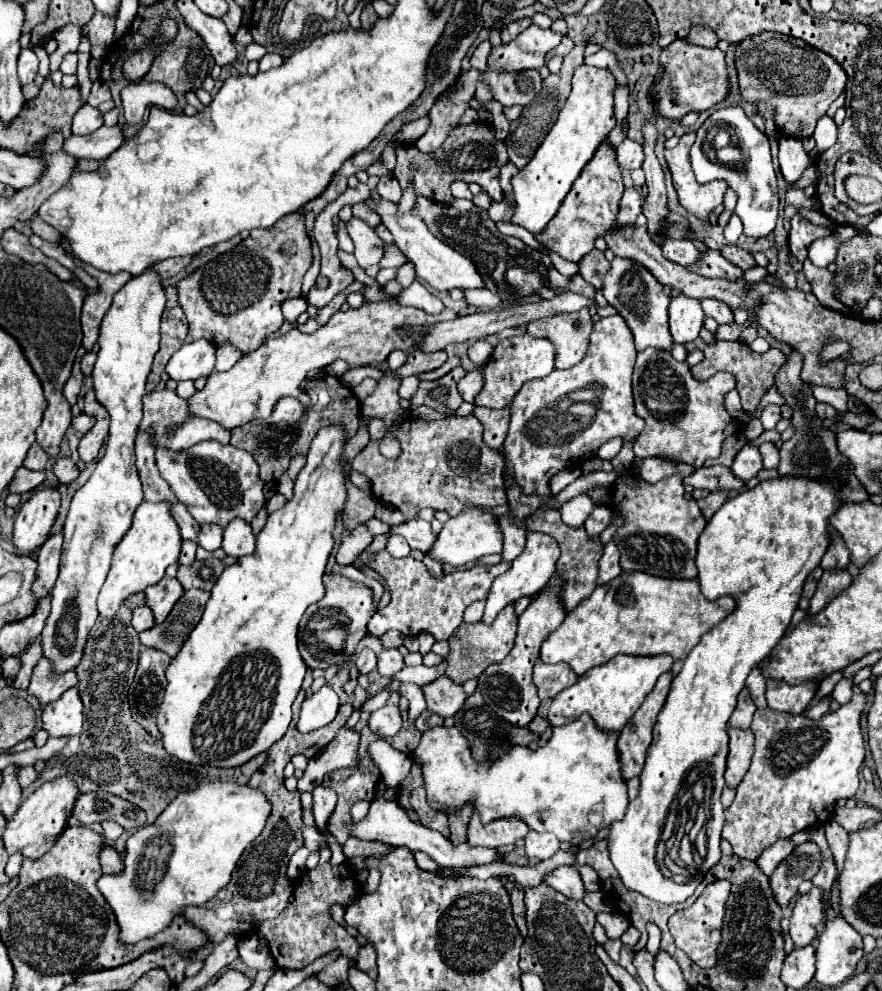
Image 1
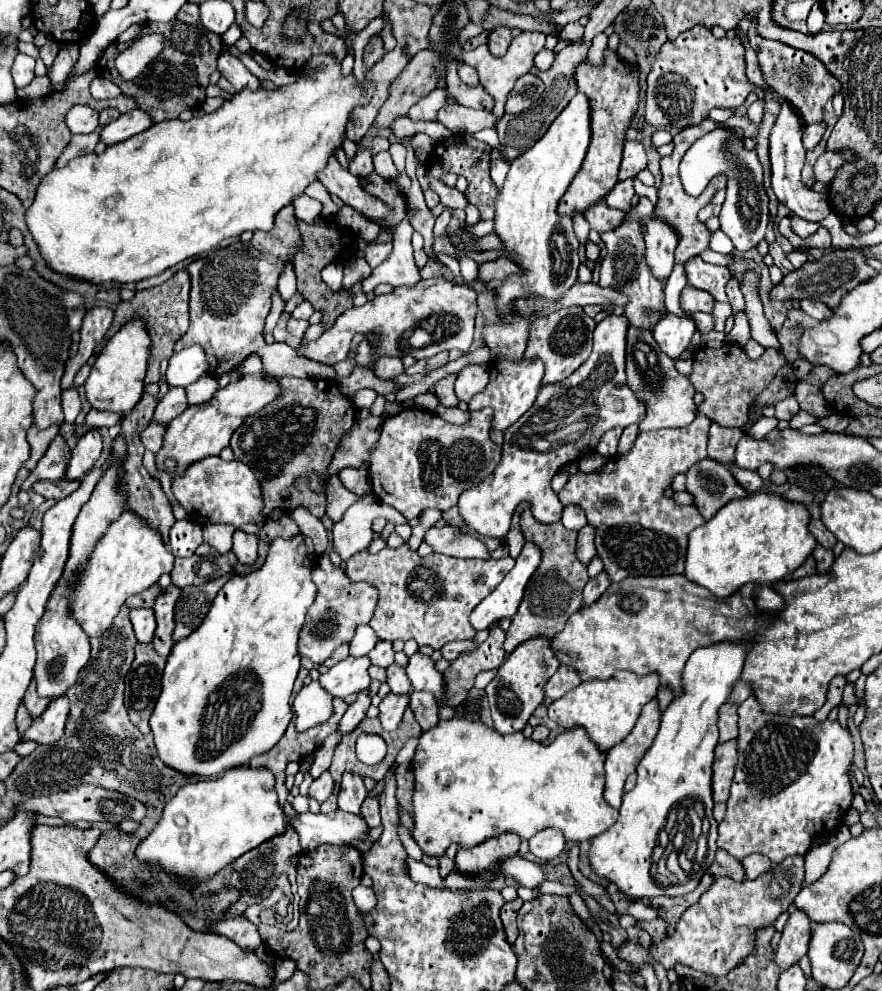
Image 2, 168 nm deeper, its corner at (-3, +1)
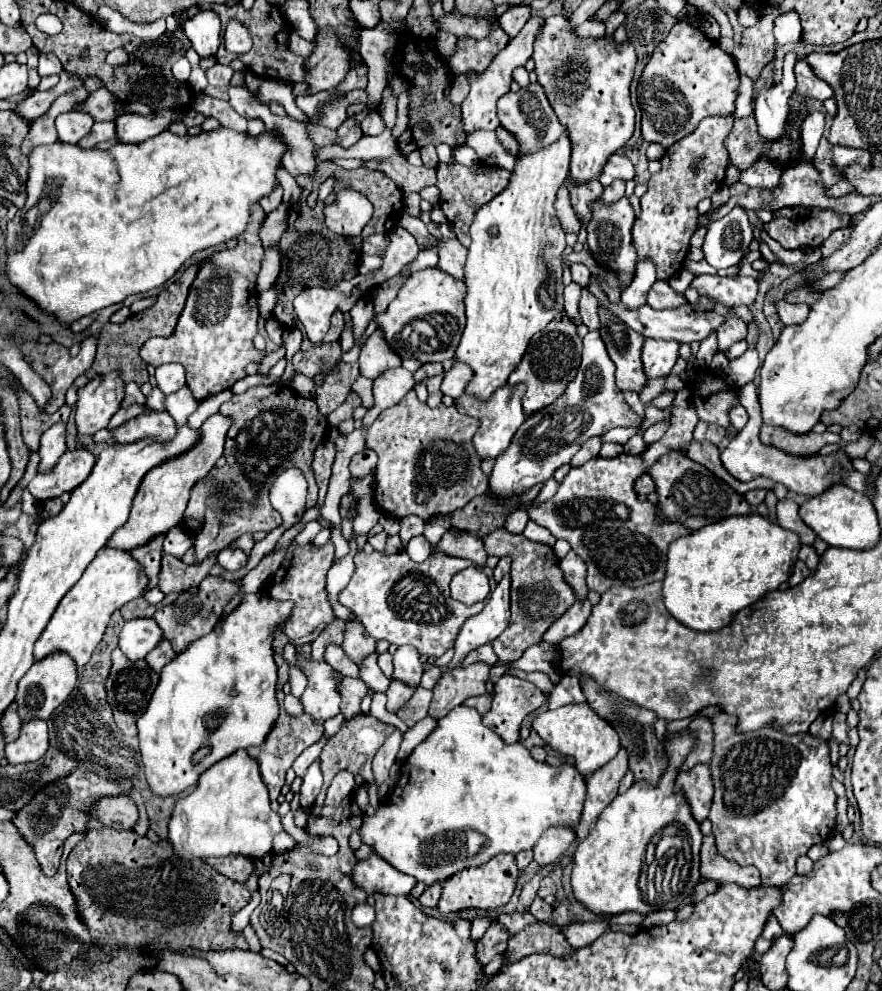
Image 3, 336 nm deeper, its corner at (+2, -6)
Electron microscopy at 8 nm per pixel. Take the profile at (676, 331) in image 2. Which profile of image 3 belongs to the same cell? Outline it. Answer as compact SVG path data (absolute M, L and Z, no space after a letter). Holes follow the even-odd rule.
M646 338L642 346L642 366L646 378L666 378L678 360L678 342Z

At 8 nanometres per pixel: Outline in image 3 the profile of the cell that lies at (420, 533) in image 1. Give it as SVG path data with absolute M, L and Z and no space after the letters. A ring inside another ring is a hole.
M448 530L444 534L444 538L436 544L436 548L442 550L444 554L450 554L450 556L468 558L476 566L484 566L486 564L486 558L488 558L482 540L478 536L474 536L474 534L470 534L470 532Z

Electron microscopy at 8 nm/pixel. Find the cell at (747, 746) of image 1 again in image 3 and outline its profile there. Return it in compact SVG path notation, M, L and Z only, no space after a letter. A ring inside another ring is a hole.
M698 764L688 772L680 772L680 778L676 778L676 790L680 790L684 798L688 798L692 818L696 818L696 822L706 820L714 790L708 764Z

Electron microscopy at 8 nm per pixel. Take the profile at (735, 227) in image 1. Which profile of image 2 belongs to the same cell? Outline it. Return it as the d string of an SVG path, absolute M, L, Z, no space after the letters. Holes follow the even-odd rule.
M715 231L711 239L711 249L723 255L729 255L733 251L733 241L727 235L723 235L723 231Z

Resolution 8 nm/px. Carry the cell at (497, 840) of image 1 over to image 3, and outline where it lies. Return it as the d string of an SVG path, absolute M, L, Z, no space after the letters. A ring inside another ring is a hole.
M500 854L478 868L468 868L468 870L462 870L460 874L448 878L442 886L438 910L440 910L440 914L450 914L450 912L470 910L470 908L480 908L480 910L500 908L500 906L508 904L508 900L512 898L512 892L516 888L516 880L518 880L518 868L516 868L514 856Z

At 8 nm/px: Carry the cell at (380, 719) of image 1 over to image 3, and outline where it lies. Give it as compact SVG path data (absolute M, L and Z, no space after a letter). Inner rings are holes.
M392 680L392 684L388 686L388 692L386 692L388 694L388 704L386 704L388 712L396 712L404 702L408 702L412 698L414 690L416 688L412 688L412 686L404 686L404 682Z

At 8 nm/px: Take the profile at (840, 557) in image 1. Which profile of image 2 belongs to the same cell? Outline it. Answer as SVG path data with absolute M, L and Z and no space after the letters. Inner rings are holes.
M811 519L809 523L809 531L815 535L817 543L821 543L825 549L833 549L837 543L837 537L819 521L819 519Z

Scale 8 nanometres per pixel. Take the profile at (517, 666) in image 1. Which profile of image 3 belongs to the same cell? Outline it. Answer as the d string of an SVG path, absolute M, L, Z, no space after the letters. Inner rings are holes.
M502 676L494 684L492 706L482 718L484 726L494 730L506 744L514 744L520 740L522 720L544 702L544 692L534 684L516 676Z

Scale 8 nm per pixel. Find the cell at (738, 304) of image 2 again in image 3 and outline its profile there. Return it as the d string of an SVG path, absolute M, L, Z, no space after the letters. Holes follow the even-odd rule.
M734 314L726 320L726 324L722 324L718 328L718 350L720 352L728 352L728 348L738 342L738 340L744 340L746 338L746 324L736 318Z

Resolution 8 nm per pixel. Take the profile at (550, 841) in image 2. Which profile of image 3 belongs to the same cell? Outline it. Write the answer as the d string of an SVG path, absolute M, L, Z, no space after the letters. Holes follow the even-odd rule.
M550 826L544 830L540 840L534 846L534 860L540 866L550 866L560 860L560 856L574 842L576 832L570 826Z

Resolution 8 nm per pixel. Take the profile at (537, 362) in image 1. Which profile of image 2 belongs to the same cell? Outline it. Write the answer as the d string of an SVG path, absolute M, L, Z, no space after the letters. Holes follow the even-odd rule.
M497 359L489 369L489 375L491 375L489 385L469 401L469 409L477 411L483 407L493 407L495 411L493 429L505 431L533 405L537 391L541 387L543 373L545 373L545 365L541 365L541 359L519 359L519 361Z

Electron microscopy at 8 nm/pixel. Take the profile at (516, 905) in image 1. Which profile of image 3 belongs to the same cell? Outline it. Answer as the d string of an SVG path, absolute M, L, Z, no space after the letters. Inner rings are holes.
M494 922L490 924L490 928L486 930L486 934L476 942L476 956L480 958L480 964L488 964L496 954L506 950L506 942L508 942L508 930Z

